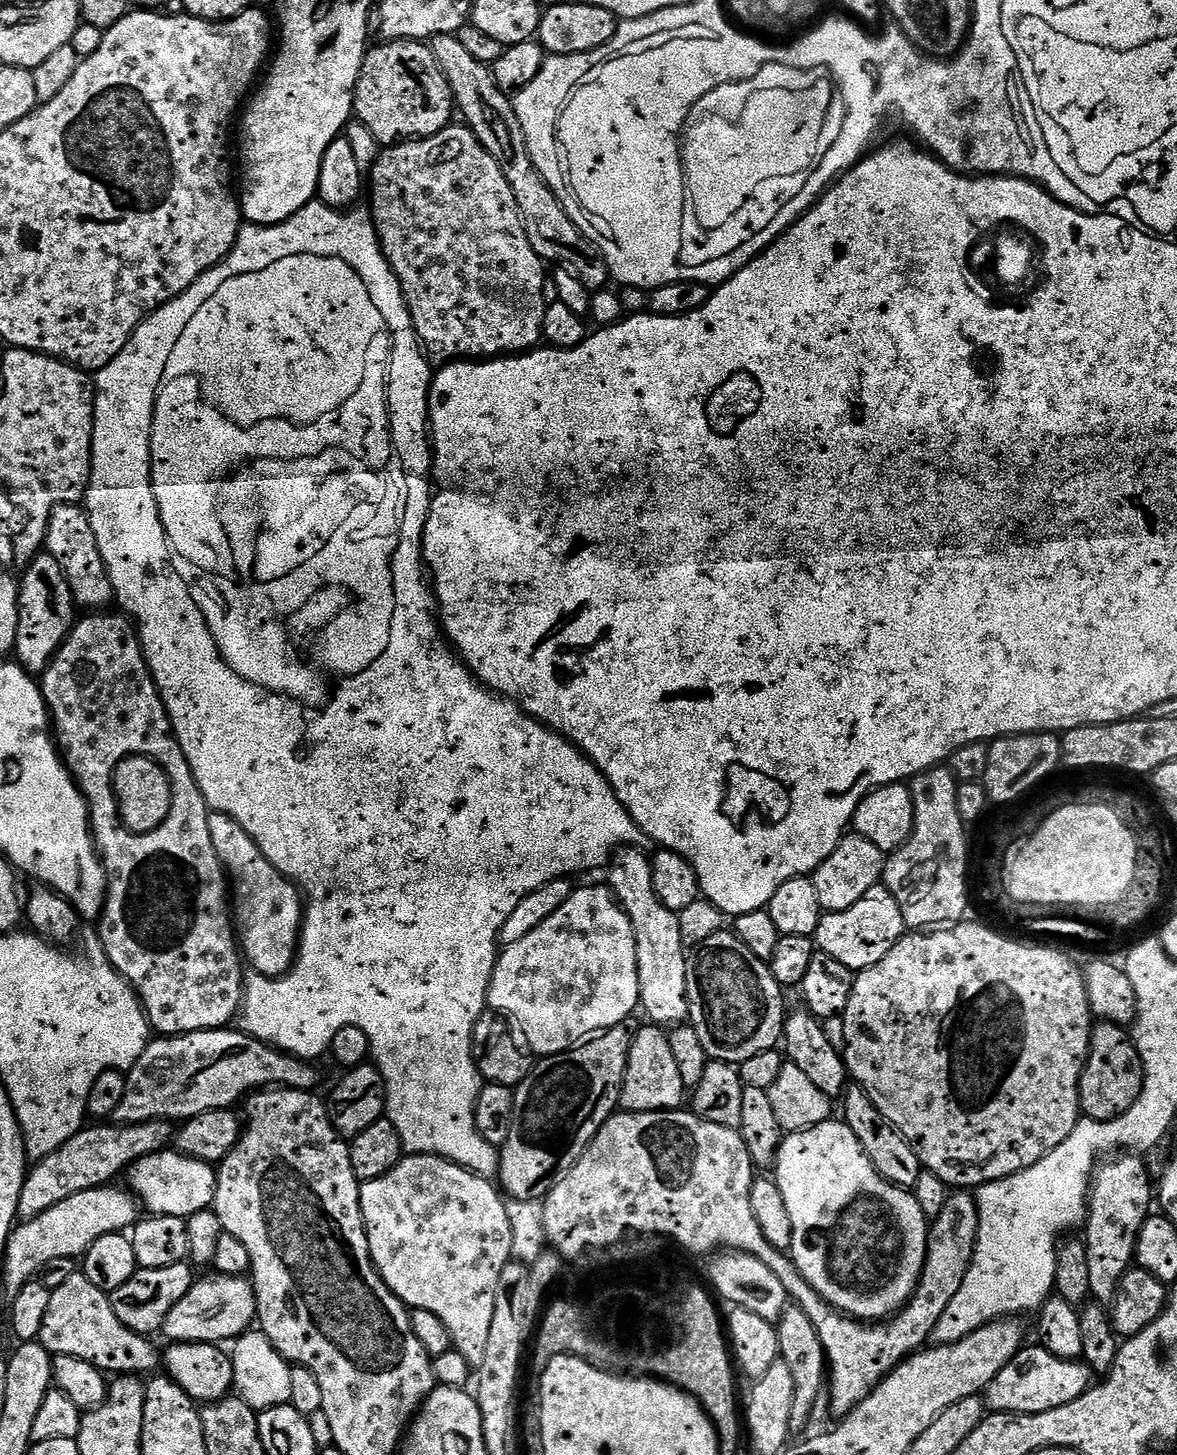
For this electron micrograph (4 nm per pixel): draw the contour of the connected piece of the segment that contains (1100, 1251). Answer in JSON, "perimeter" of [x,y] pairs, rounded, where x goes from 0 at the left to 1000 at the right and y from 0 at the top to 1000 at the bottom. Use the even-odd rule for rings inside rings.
{"perimeter":[[[946,794],[932,802],[928,809],[924,838],[919,852],[926,867],[926,887],[935,895],[941,895],[947,891],[953,878],[963,871],[965,852],[980,830],[980,811],[975,809],[975,801],[965,795],[968,794]]]}

